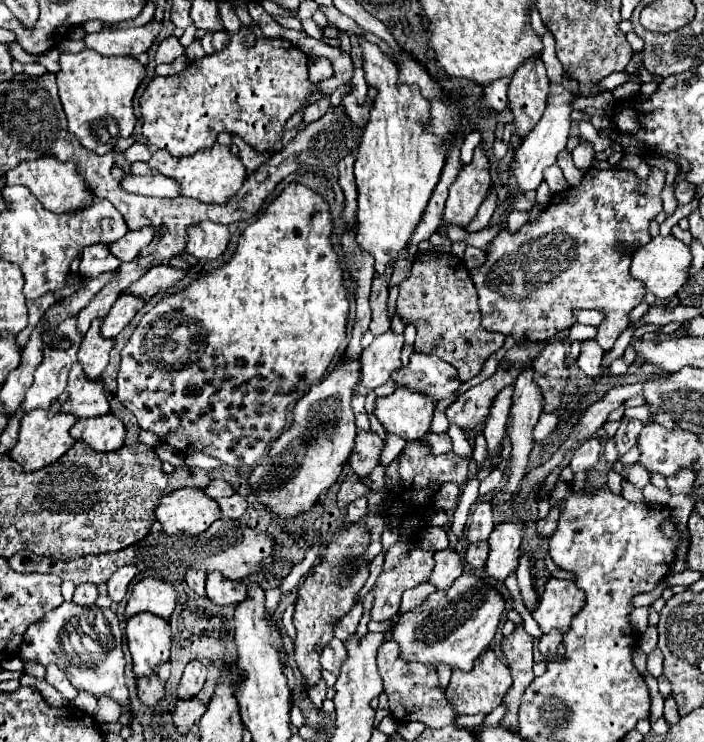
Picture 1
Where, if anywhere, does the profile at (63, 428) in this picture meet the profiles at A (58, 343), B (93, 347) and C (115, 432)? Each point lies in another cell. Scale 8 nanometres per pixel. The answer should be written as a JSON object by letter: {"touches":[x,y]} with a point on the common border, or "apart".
{"A":{"touches":[48,407]},"B":"apart","C":{"touches":[69,432]}}

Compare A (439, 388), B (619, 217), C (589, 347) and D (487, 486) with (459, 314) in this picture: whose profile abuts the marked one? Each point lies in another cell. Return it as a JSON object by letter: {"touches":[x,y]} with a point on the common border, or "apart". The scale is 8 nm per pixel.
{"A":{"touches":[442,360]},"B":{"touches":[479,308]},"C":"apart","D":"apart"}

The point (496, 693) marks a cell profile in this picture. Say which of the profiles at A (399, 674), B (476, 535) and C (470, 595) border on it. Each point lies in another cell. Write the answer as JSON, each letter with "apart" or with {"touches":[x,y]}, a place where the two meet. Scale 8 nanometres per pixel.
{"A":{"touches":[449,702]},"B":"apart","C":{"touches":[472,665]}}

